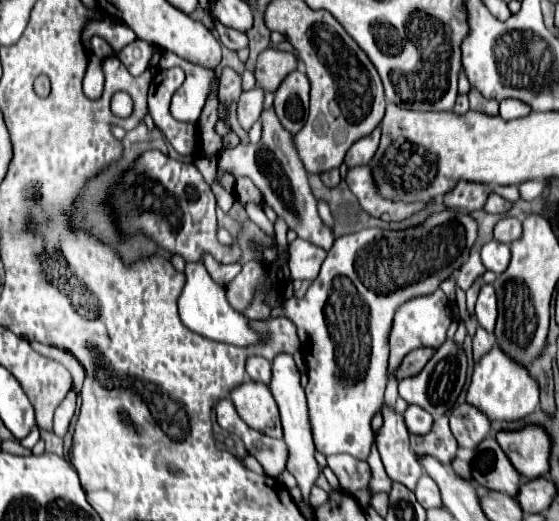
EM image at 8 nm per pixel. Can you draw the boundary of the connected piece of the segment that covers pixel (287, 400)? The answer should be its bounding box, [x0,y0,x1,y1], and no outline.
[270,354,320,505]

